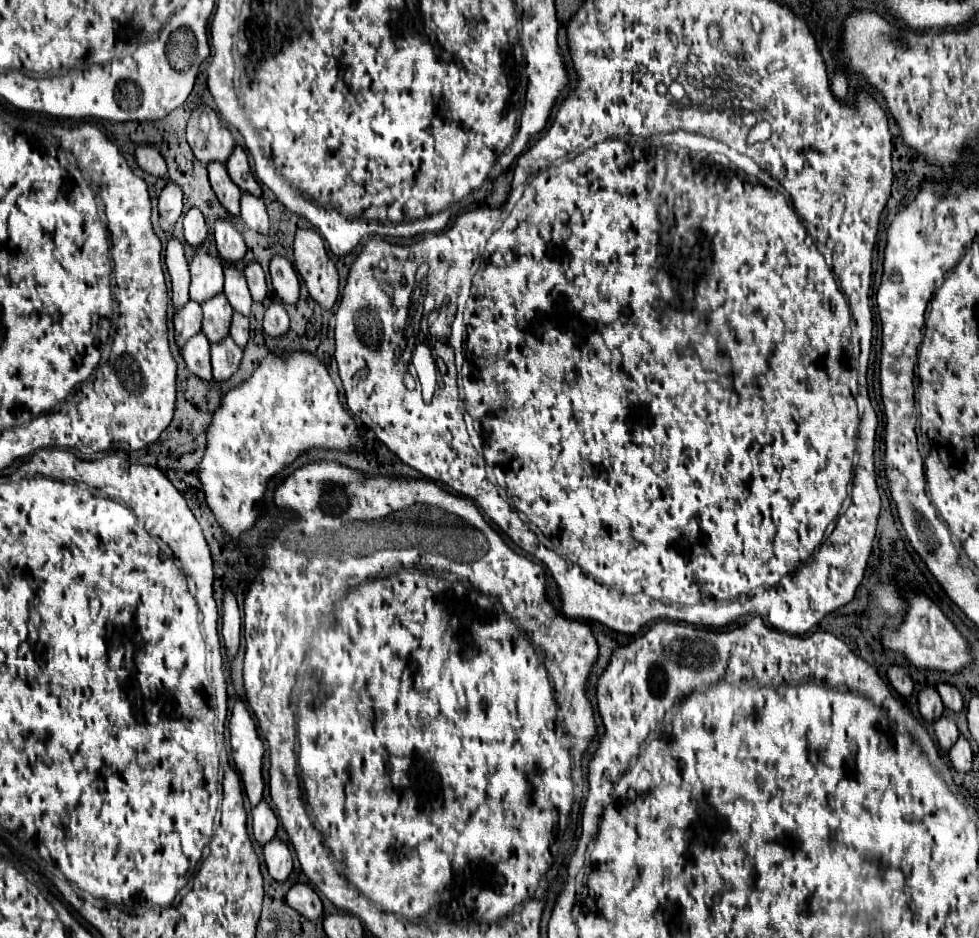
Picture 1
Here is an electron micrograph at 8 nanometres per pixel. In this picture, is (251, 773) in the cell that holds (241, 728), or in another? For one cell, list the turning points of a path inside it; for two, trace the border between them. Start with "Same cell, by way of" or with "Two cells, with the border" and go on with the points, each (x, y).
Same cell, by way of (245, 751)

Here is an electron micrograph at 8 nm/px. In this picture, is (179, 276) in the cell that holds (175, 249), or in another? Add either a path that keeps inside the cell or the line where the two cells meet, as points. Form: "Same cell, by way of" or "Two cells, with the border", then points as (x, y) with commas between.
Same cell, by way of (175, 263)

